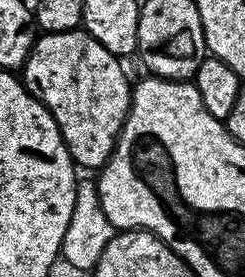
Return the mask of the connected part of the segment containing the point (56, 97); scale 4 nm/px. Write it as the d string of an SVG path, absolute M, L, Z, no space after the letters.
M84 29L52 33L47 31L35 38L32 49L26 58L26 64L20 69L20 78L26 90L52 113L56 125L60 129L66 148L70 150L70 158L79 168L94 167L101 169L110 159L114 147L118 144L118 135L127 115L130 114L131 80L126 80L126 71L122 68L123 60L113 55L100 41L96 41Z

